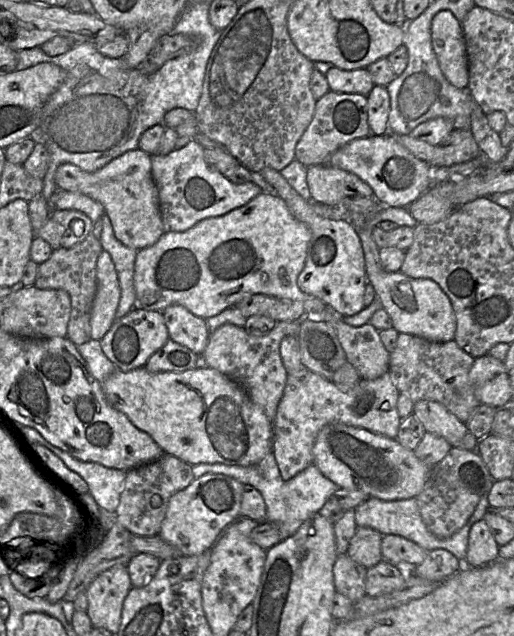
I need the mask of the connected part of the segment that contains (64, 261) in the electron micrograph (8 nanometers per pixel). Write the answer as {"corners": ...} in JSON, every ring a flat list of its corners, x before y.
{"corners":[[91,233,80,243,53,250,51,256,38,266,34,286,39,289,59,289,66,291,71,300,71,313,67,327,67,338,75,345,91,340,90,317,97,292,96,265,102,252,102,244]]}

